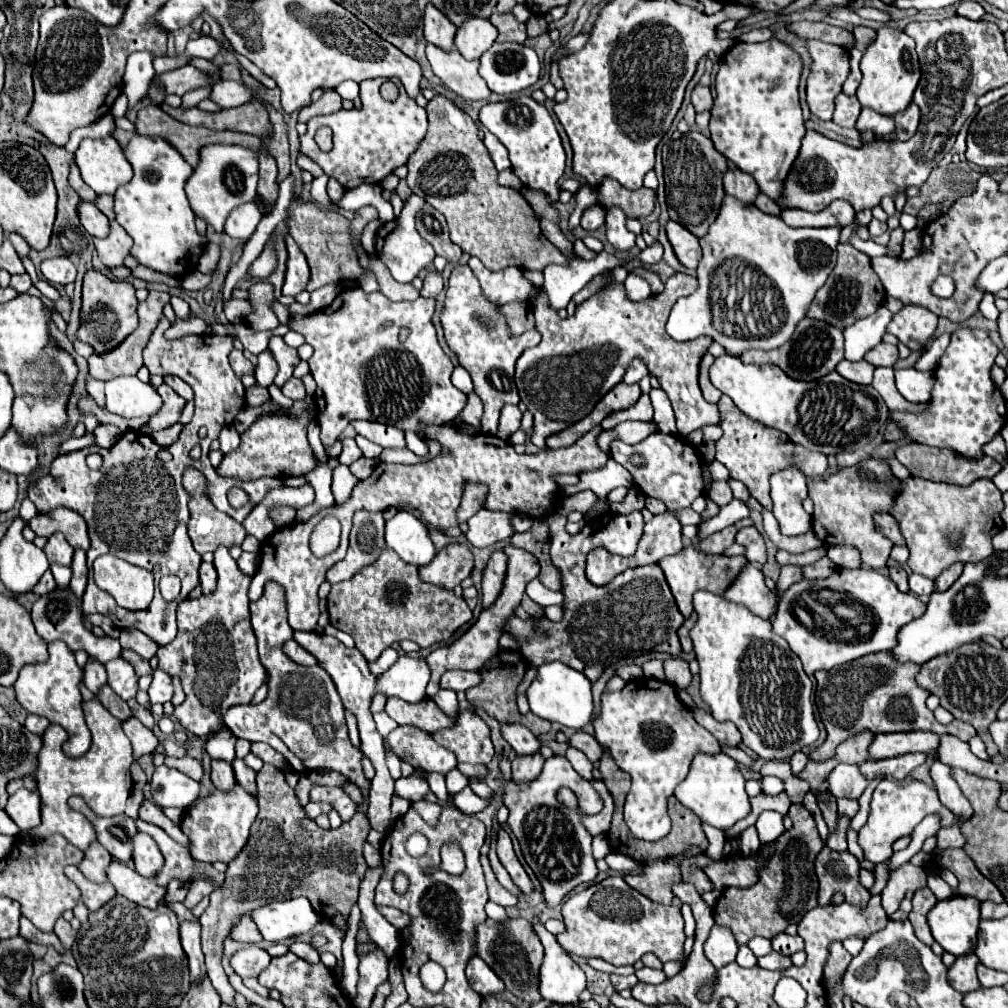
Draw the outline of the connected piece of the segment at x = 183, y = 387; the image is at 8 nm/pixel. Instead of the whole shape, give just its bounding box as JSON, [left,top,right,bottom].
[164,375,192,401]

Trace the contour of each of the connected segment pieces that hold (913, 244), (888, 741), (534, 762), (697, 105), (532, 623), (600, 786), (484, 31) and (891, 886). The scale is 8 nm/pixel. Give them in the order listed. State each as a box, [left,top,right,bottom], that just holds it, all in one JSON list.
[[902,229,922,259],[868,731,940,759],[512,751,544,783],[692,85,712,111],[504,511,684,681],[584,781,614,835],[454,17,498,59],[880,862,927,915]]

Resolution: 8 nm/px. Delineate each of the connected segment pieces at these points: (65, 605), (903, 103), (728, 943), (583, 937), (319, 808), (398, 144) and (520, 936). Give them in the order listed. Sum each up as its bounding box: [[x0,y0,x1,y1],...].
[[32,587,122,663],[856,27,920,117],[704,925,738,969],[558,875,684,967],[304,801,332,819],[300,78,428,189],[476,919,544,1003]]

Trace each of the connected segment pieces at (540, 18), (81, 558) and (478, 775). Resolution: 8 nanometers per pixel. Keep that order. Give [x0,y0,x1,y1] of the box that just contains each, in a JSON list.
[[526,15,548,37],[70,549,88,597],[458,763,486,779]]

